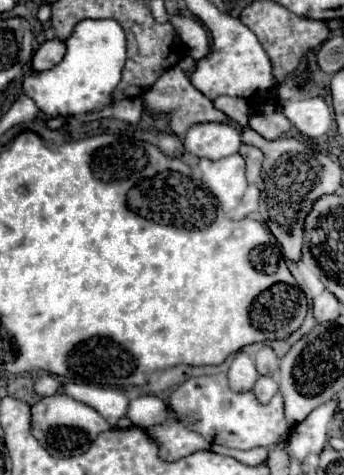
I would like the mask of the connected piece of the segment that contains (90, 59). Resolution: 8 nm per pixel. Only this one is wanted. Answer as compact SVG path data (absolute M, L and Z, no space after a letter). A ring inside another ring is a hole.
M83 19L79 21L79 25L73 27L73 33L65 41L65 45L67 53L63 61L53 69L35 75L39 77L37 83L25 83L23 93L37 103L37 107L45 117L81 115L107 107L113 101L111 93L121 79L121 71L126 61L126 36L123 27L113 19ZM85 77L87 77L89 97L81 101L83 95L81 89L85 87ZM75 87L79 87L79 91Z

